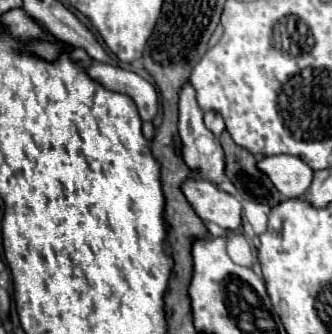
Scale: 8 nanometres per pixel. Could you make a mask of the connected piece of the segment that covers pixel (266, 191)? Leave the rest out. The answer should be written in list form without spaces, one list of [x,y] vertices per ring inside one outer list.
[[[226,131],[220,135],[220,145],[226,153],[226,175],[236,185],[242,199],[268,203],[270,207],[278,205],[282,197],[276,193],[268,177],[256,169],[256,157],[246,149],[240,149]]]

